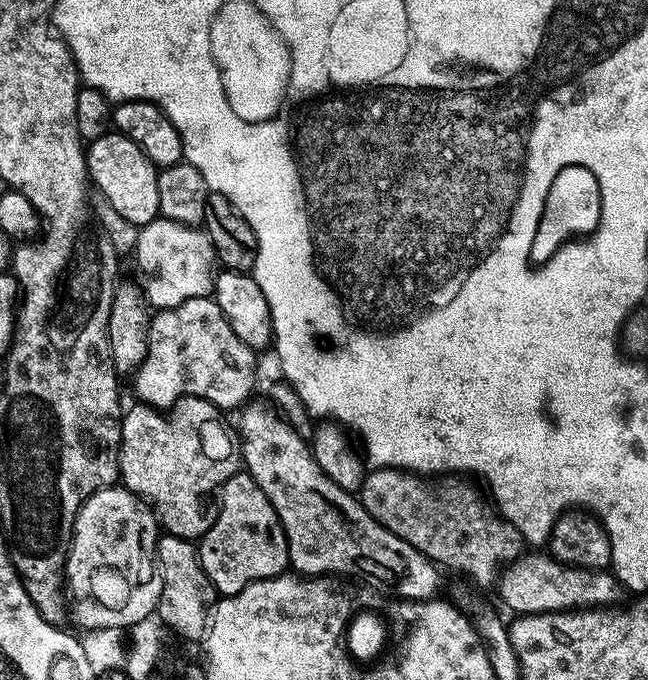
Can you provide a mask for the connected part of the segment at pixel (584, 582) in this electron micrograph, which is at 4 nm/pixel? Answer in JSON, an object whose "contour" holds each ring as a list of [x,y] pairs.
{"contour":[[[551,555],[522,556],[501,575],[498,581],[500,596],[512,614],[533,616],[539,612],[574,612],[607,608],[621,603],[626,589],[608,570],[587,570],[561,564]]]}

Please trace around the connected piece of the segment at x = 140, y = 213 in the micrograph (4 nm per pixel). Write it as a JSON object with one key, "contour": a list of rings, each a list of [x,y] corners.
{"contour":[[[110,130],[102,138],[93,140],[87,145],[86,155],[88,178],[95,191],[107,199],[110,206],[118,210],[127,222],[143,226],[160,216],[159,171],[156,165],[150,162],[150,158],[142,154],[142,150],[133,140],[120,132]]]}

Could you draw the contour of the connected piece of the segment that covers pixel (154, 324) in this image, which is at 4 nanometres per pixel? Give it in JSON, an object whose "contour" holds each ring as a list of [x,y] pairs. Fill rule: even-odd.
{"contour":[[[208,296],[190,298],[177,308],[165,308],[151,317],[148,325],[148,353],[139,371],[134,374],[136,392],[140,395],[137,397],[143,403],[161,410],[184,396],[208,400],[221,410],[239,409],[253,399],[252,391],[256,388],[256,356],[254,349],[246,346],[246,342],[242,342],[242,338],[238,338],[238,334],[230,330],[230,322],[226,322],[215,299]]]}

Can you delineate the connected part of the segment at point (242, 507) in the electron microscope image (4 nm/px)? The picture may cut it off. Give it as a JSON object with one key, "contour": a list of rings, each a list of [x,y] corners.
{"contour":[[[246,470],[235,472],[218,490],[216,521],[198,541],[200,565],[220,596],[233,596],[250,582],[281,575],[289,567],[286,534],[282,522],[262,494],[262,486]]]}

